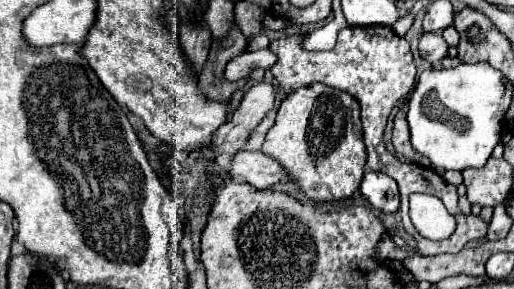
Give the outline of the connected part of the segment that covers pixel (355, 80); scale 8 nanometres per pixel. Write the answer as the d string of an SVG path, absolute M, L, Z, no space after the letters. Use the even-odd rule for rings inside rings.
M370 25L370 27L346 27L338 33L338 41L336 47L332 51L322 51L322 53L314 53L314 51L304 51L300 47L304 35L292 35L292 37L282 37L278 41L270 43L270 51L274 51L274 55L278 57L278 61L272 65L272 75L276 77L280 89L284 91L284 95L292 95L298 87L306 87L314 81L324 83L328 87L346 91L350 95L354 95L360 103L362 109L362 125L364 125L364 143L366 143L366 153L368 153L368 167L372 171L382 171L386 175L390 175L400 189L400 215L402 215L402 225L406 229L406 233L410 233L416 241L416 251L424 257L434 257L434 255L442 255L442 253L458 253L468 241L484 237L486 235L486 223L476 217L476 215L460 215L458 213L458 195L456 195L456 187L446 183L434 169L424 169L415 163L404 163L400 161L396 155L392 155L382 141L382 131L386 127L388 115L396 103L396 99L404 99L406 93L410 91L414 77L416 77L416 67L412 61L412 51L406 39L398 37L394 33L392 27L386 25ZM410 193L430 193L436 195L438 199L442 199L442 203L446 205L448 213L452 213L458 221L456 231L444 239L444 241L430 241L418 235L418 231L412 227L410 219L408 219L408 195Z

